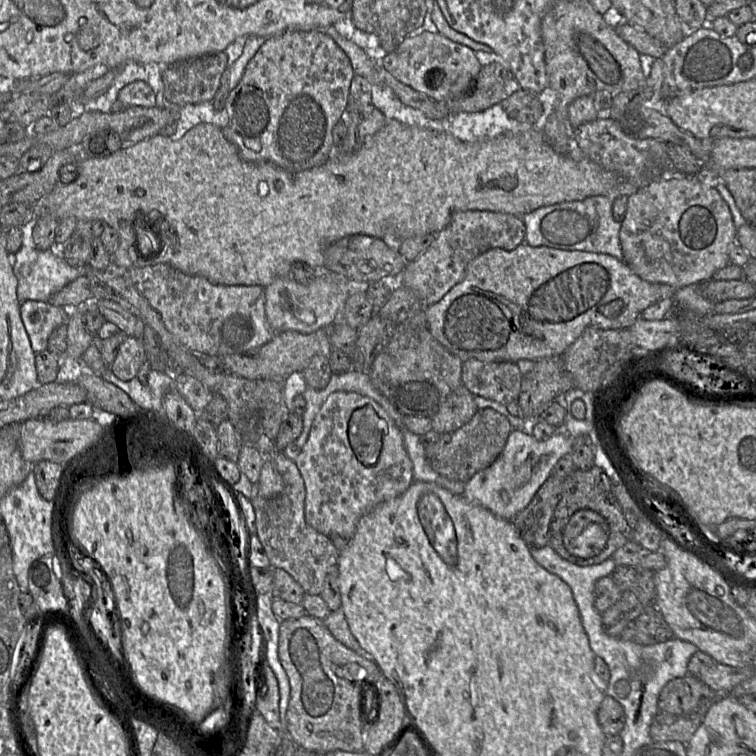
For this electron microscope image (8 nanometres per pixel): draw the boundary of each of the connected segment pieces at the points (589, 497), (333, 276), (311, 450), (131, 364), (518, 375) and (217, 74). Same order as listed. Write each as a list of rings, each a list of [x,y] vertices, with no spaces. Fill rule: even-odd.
[[[594,465],[589,470],[574,470],[563,480],[561,499],[550,525],[549,543],[559,556],[578,566],[596,565],[611,558],[630,539],[631,528],[611,491],[610,480],[601,468]]]
[[[324,266],[313,267],[316,277],[307,284],[300,284],[291,277],[274,280],[265,287],[265,313],[275,332],[297,331],[311,333],[338,322],[347,299],[367,283],[358,283],[329,270]]]
[[[333,392],[327,397],[319,412],[315,416],[315,419],[313,420],[305,445],[302,447],[300,454],[294,461],[305,483],[305,519],[309,525],[327,536],[333,533],[337,533],[342,537],[351,539],[356,531],[359,520],[365,514],[367,514],[379,504],[400,496],[406,492],[410,485],[414,482],[413,463],[407,453],[401,431],[380,404],[378,404],[372,398],[356,392]]]
[[[127,337],[119,346],[110,369],[123,381],[135,378],[141,365],[146,361],[143,341],[137,337]]]
[[[468,359],[462,365],[462,385],[473,395],[508,405],[517,401],[523,374],[514,362]]]
[[[220,51],[169,64],[162,71],[165,102],[170,105],[183,106],[211,101],[220,87],[221,77],[227,67],[227,62],[226,52]]]

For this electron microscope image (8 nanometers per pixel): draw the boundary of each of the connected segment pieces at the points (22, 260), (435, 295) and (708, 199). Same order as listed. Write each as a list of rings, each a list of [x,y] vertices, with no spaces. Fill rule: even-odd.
[[[27,241],[12,256],[13,272],[18,280],[17,298],[20,304],[27,300],[48,301],[56,292],[83,275],[83,269],[69,265],[58,249],[40,250]]]
[[[459,211],[453,213],[447,226],[414,261],[408,262],[397,279],[420,298],[424,308],[440,301],[466,274],[471,261],[491,249],[512,251],[525,242],[526,227],[522,217],[492,211]]]
[[[673,171],[671,175],[639,188],[636,193],[628,197],[627,210],[621,222],[619,240],[624,261],[641,279],[651,283],[668,284],[675,289],[680,289],[691,284],[700,284],[710,280],[716,271],[730,264],[729,251],[734,244],[737,244],[737,229],[735,228],[729,207],[717,192],[713,180],[709,180],[708,176],[688,176]]]

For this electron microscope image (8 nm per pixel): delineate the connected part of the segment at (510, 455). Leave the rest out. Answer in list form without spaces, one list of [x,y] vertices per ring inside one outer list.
[[[512,430],[501,455],[488,468],[476,473],[466,482],[463,496],[471,503],[483,506],[500,518],[510,521],[528,506],[542,484],[552,475],[553,468],[558,460],[571,453],[572,447],[573,437],[569,435],[555,434],[546,441],[538,441],[531,435],[531,432]]]

